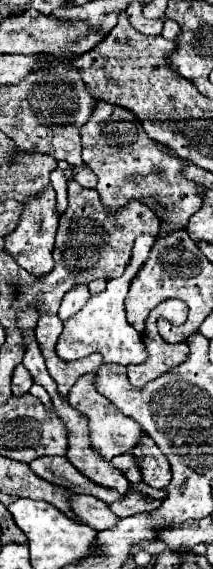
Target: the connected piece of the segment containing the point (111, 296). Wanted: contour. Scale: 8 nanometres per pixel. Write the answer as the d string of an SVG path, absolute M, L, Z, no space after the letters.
M138 234L134 240L132 256L128 260L124 274L120 278L108 280L108 286L104 292L92 296L86 302L86 306L78 314L72 316L72 320L64 322L64 330L62 330L62 336L58 340L58 356L62 360L68 360L68 362L80 360L80 358L90 356L92 352L100 352L104 356L104 362L116 362L116 364L124 364L124 366L140 364L142 360L146 360L146 350L144 350L142 338L126 320L124 298L126 298L126 292L130 288L132 278L138 274L138 270L146 262L146 256L148 256L152 244L154 244L152 234Z

